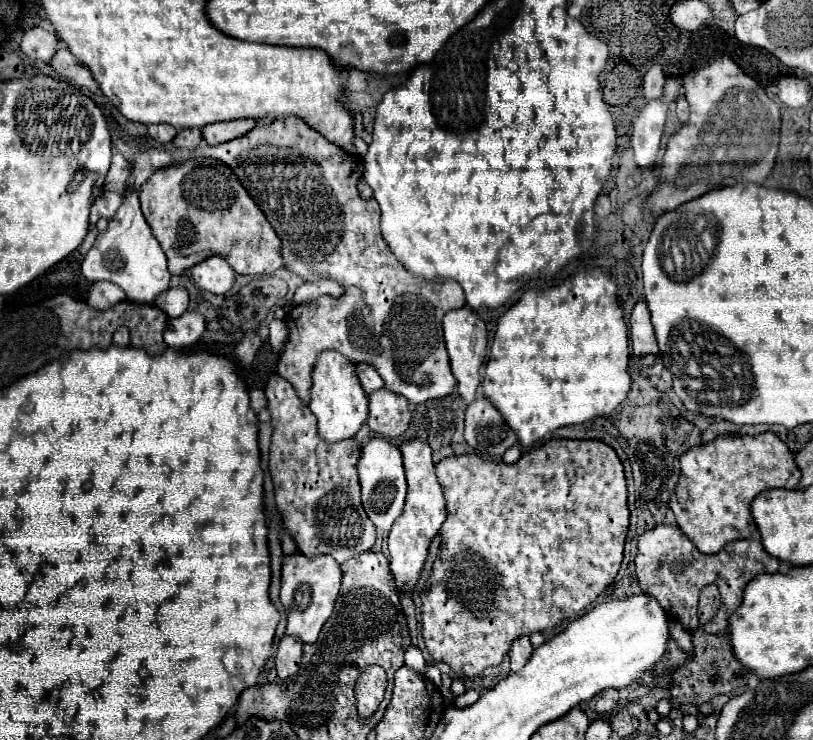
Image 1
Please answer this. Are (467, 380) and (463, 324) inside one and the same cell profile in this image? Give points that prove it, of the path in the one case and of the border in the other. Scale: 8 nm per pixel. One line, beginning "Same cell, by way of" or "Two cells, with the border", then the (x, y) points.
Same cell, by way of (451, 350)

